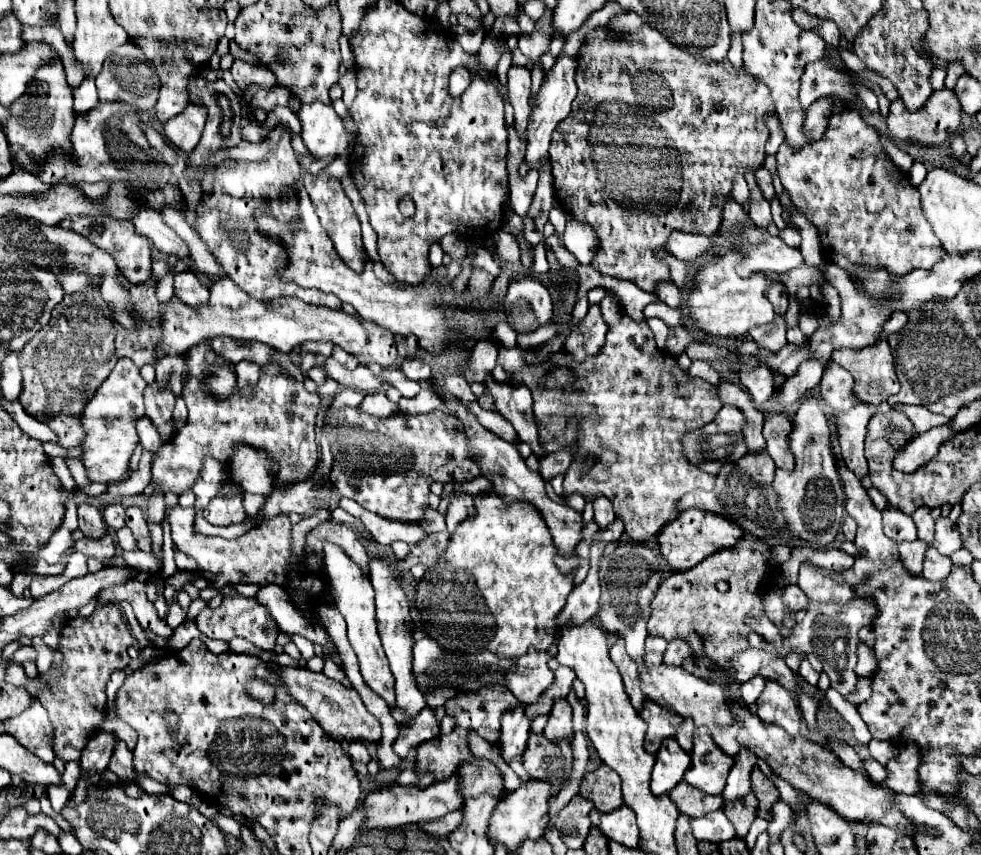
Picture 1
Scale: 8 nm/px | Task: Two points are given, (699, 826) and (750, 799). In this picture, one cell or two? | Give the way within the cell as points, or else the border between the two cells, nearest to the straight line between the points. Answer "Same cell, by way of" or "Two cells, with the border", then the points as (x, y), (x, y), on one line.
Two cells, with the border (723, 808), (724, 813), (728, 816), (728, 819), (732, 822), (732, 825), (736, 830), (737, 838)

